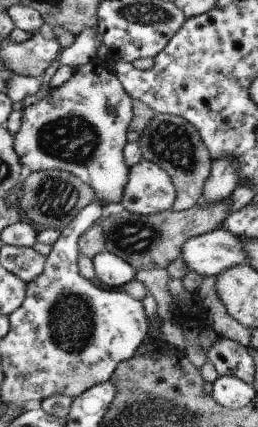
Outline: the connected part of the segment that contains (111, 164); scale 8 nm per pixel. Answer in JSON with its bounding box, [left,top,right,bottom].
[16,58,132,206]

